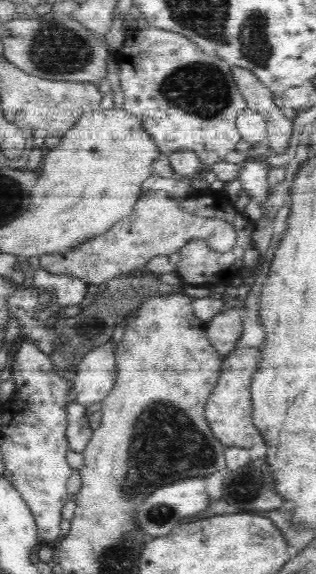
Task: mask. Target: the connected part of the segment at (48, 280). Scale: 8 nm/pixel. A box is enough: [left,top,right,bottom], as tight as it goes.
[32,268,88,305]

